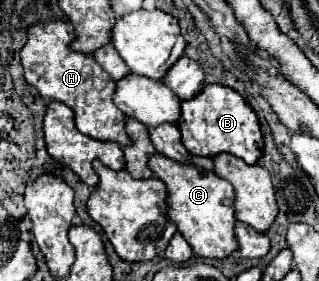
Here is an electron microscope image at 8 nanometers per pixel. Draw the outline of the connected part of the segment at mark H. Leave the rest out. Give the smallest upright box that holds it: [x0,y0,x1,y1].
[19,20,129,146]

